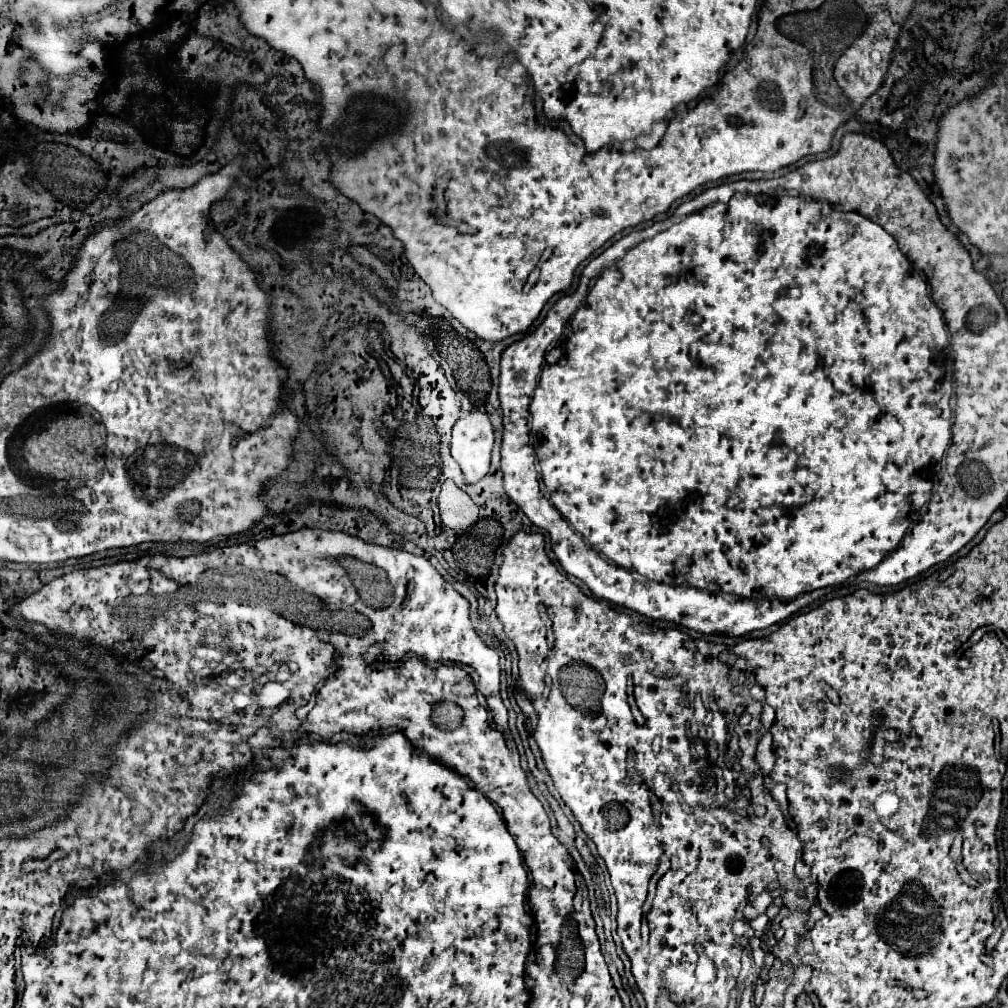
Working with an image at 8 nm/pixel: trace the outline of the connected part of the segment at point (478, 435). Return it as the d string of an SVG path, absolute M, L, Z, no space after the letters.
M474 407L468 415L462 415L458 423L452 429L452 441L450 441L450 455L460 465L464 483L474 485L478 483L488 471L490 471L490 459L492 459L492 445L494 445L494 431L490 423L490 415L484 413L482 407Z

